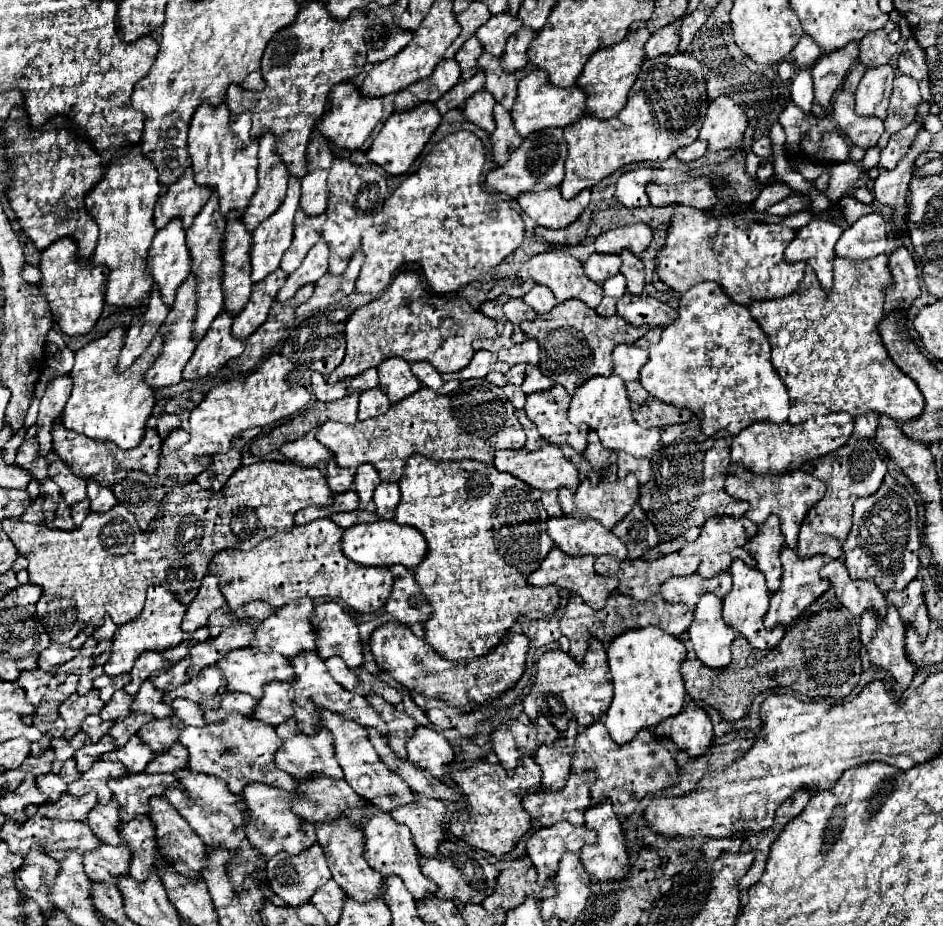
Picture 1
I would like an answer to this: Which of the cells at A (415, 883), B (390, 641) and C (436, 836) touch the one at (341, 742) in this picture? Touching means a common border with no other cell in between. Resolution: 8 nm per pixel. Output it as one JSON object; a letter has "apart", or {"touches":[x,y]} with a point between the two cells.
{"A":{"touches":[379,808]},"B":"apart","C":{"touches":[406,804]}}

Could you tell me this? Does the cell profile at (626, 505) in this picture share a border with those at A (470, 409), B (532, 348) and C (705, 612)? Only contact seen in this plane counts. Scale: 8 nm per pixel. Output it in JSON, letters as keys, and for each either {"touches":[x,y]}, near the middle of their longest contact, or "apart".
{"A":"apart","B":"apart","C":"apart"}

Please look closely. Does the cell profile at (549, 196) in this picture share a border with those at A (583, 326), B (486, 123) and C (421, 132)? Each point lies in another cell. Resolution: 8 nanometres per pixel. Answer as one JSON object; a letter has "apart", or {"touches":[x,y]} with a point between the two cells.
{"A":"apart","B":"apart","C":"apart"}

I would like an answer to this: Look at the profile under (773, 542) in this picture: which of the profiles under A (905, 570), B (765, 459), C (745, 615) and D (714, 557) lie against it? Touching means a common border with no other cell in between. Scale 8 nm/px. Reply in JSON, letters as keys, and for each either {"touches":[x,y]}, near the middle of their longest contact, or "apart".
{"A":"apart","B":"apart","C":{"touches":[764,579]},"D":{"touches":[748,551]}}

